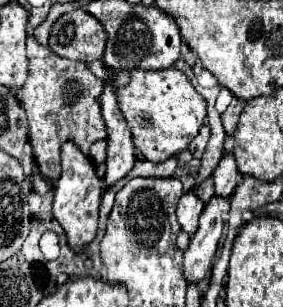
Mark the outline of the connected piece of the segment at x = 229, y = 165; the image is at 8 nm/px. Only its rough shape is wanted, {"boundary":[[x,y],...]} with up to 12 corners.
{"boundary":[[233,152],[225,154],[215,172],[215,194],[231,196],[237,184]]}

